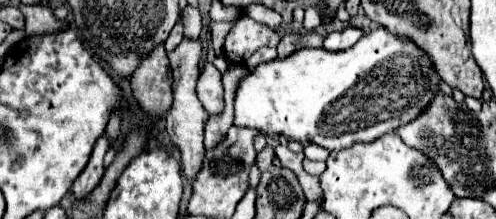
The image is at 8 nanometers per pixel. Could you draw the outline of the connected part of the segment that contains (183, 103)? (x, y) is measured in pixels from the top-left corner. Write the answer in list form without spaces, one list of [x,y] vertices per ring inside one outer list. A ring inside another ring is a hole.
[[[184,37],[182,43],[168,53],[170,57],[170,69],[172,69],[172,91],[174,91],[174,103],[170,107],[170,111],[166,113],[166,131],[172,139],[172,143],[178,147],[180,155],[182,155],[182,173],[184,177],[194,183],[196,175],[202,169],[204,163],[204,127],[208,121],[208,111],[204,109],[204,105],[200,105],[200,99],[196,95],[196,79],[200,75],[200,53],[202,53],[202,43],[200,39],[188,39]]]

